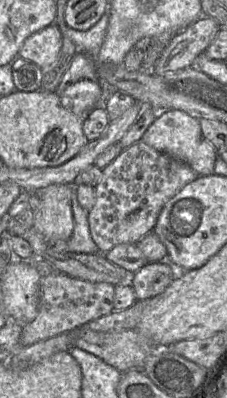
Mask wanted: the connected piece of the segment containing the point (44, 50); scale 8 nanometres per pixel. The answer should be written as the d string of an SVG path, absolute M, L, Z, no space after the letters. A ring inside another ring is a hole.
M53 23L27 37L18 57L33 62L44 72L57 61L62 45L63 35Z

